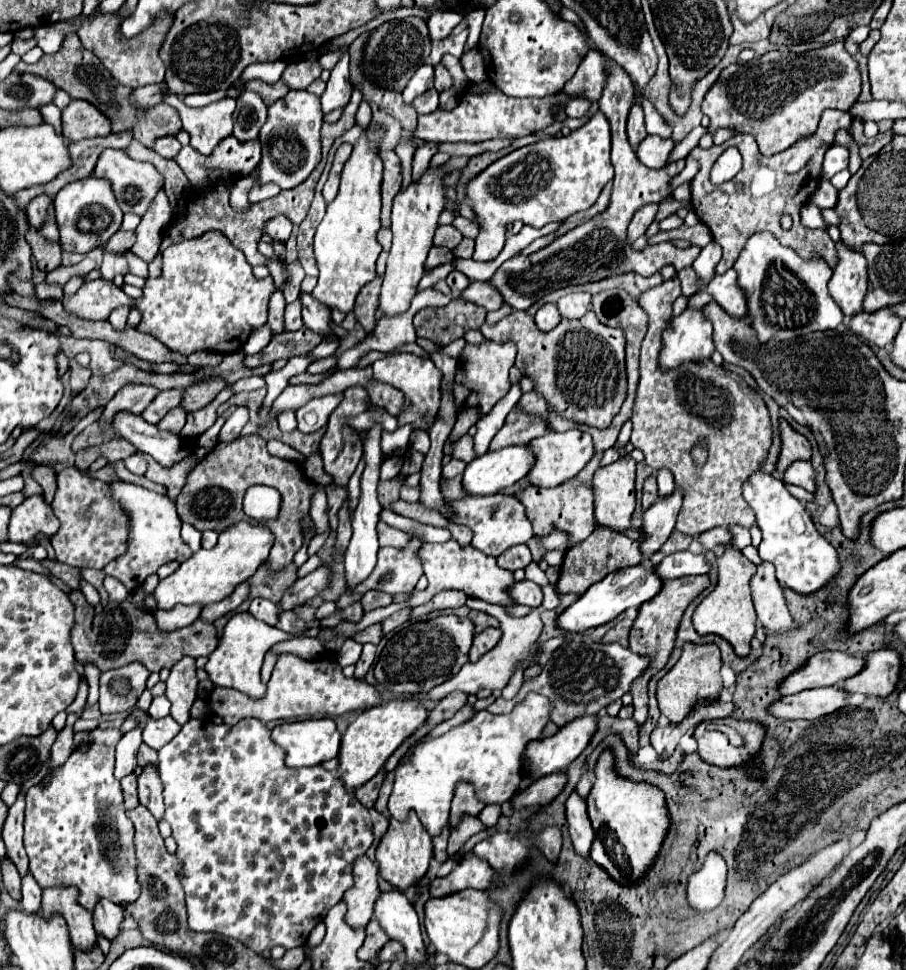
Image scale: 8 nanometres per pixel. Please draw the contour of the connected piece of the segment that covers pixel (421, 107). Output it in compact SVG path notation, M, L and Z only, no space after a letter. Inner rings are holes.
M429 89L427 93L415 97L413 107L417 113L433 113L439 107L439 93L435 89Z

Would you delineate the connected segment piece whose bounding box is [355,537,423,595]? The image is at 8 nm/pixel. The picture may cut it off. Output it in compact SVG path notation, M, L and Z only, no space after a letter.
M413 537L413 545L405 549L381 547L371 577L367 577L363 585L357 585L355 593L365 593L369 589L385 591L391 595L411 593L415 589L415 583L423 575L421 563L417 559L419 541L419 537Z

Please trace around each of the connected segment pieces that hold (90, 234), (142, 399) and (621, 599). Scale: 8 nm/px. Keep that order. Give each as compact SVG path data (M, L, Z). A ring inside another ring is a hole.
M93 175L65 185L55 195L55 213L61 231L61 247L73 253L89 253L105 245L111 239L111 235L119 229L123 219L123 211L119 209L115 195L111 193L109 181L97 179Z
M125 385L115 393L115 397L105 405L101 421L109 423L117 411L143 413L143 409L157 397L159 389L153 385Z
M643 565L627 567L627 569L619 569L615 573L609 573L607 577L603 577L603 581L597 581L583 595L579 595L577 601L573 605L569 605L557 617L557 621L555 621L557 629L567 631L567 633L579 633L579 631L587 631L587 629L593 629L597 625L603 625L603 623L615 619L627 607L639 607L641 603L655 597L661 589L661 583L663 581L655 575L655 569L643 567Z

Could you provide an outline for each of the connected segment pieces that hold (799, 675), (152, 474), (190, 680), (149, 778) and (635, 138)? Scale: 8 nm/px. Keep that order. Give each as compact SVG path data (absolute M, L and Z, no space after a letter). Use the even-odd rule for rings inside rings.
M819 651L811 655L799 669L789 673L779 685L781 695L793 695L803 689L837 685L843 679L859 673L863 669L863 659L841 651Z
M137 451L137 455L141 455L147 461L147 473L145 473L145 477L149 481L155 481L155 483L165 485L169 489L169 495L167 497L171 501L177 499L181 487L185 485L187 477L189 477L189 471L195 469L195 465L199 465L199 461L201 461L201 459L195 457L195 453L191 453L191 457L185 457L183 461L177 461L171 469L167 469L167 467L157 465L157 461L151 455L143 453L143 451Z
M183 657L175 667L171 667L171 675L167 679L167 699L171 701L171 717L185 725L189 721L189 709L197 695L197 673L195 659Z
M155 765L143 767L139 775L139 803L145 805L157 821L163 817L163 785L159 779L159 769Z
M633 103L631 111L629 111L629 119L627 119L627 135L629 135L629 143L633 149L637 149L639 141L643 141L643 137L647 135L645 131L645 123L643 123L643 107L639 103Z

